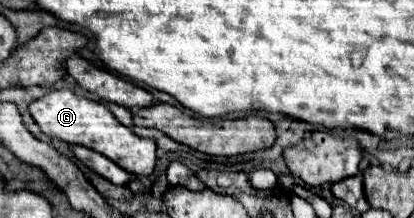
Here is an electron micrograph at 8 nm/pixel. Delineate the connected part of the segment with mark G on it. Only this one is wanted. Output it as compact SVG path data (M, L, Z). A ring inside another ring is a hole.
M51 90L43 98L31 102L29 112L31 112L33 120L37 122L37 126L41 128L41 132L45 132L47 136L59 138L67 144L79 144L79 146L91 148L91 150L107 156L109 160L113 160L115 164L119 164L121 168L125 168L131 174L149 176L155 168L155 160L157 160L155 158L155 140L139 138L137 134L133 134L101 102L93 102L85 96L77 96L71 90Z

